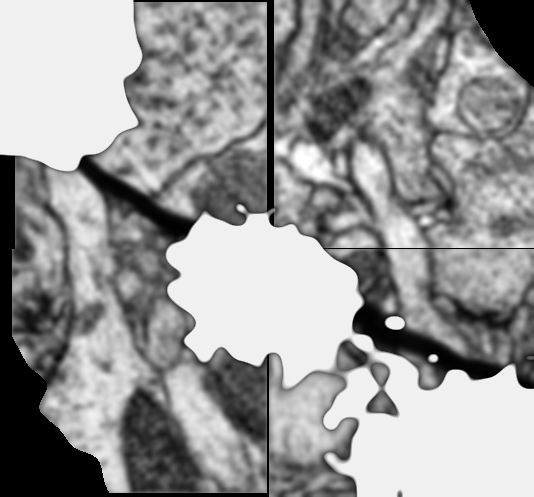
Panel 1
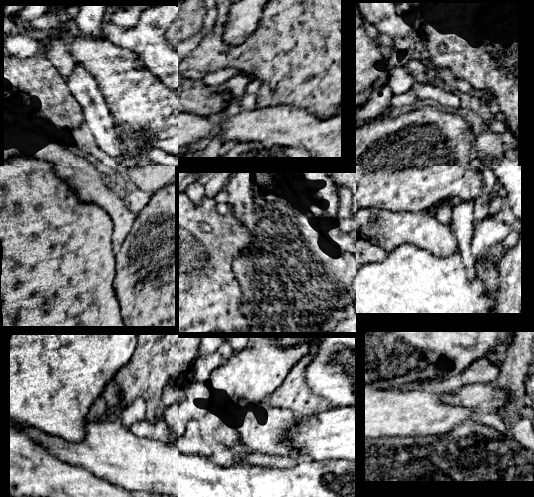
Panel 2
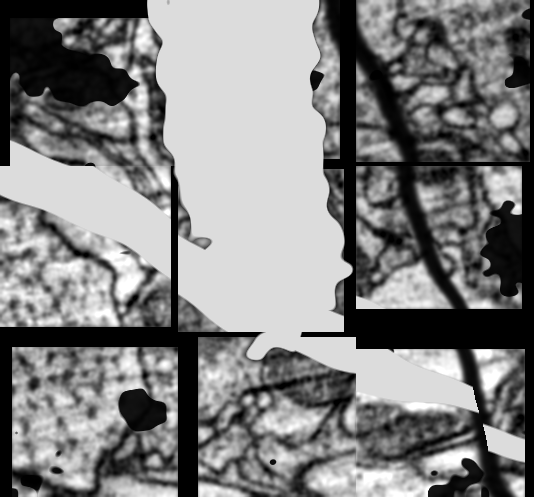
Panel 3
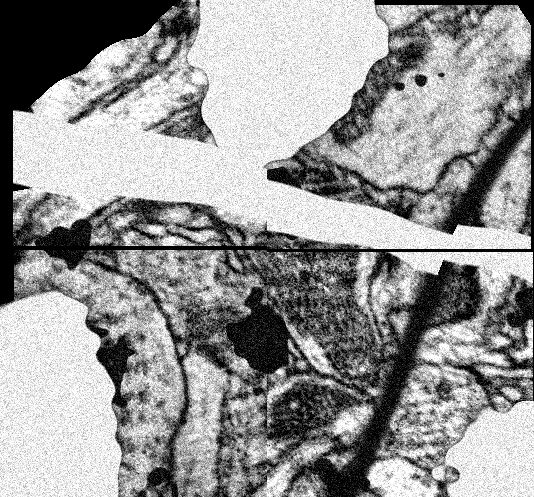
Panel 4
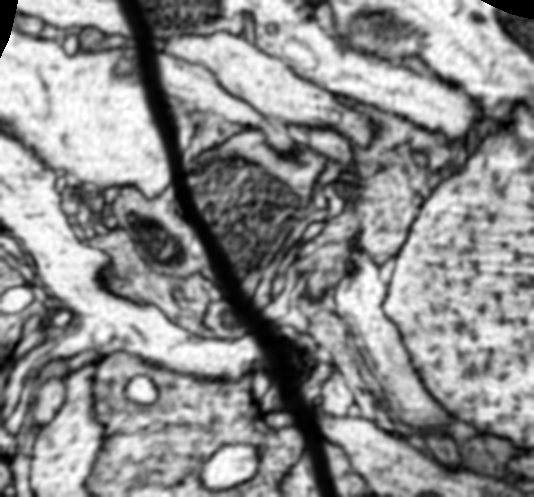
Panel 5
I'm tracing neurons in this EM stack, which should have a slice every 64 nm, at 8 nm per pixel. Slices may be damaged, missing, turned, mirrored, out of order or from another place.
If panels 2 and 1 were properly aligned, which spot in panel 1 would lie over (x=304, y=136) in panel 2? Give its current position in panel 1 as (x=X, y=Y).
(x=411, y=294)

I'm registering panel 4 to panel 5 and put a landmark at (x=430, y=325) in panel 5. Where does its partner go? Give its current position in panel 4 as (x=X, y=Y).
(x=147, y=408)

